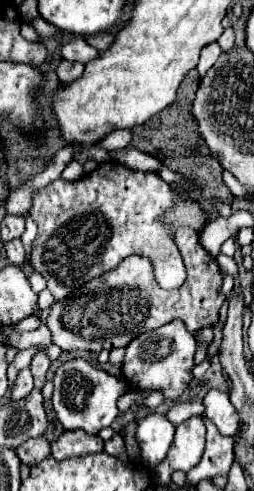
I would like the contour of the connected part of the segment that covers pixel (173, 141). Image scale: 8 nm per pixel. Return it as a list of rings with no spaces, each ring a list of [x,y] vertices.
[[[191,70],[185,76],[183,84],[179,86],[179,92],[177,92],[177,98],[173,104],[169,104],[163,112],[155,114],[151,120],[147,120],[145,124],[141,126],[135,126],[131,130],[133,138],[129,142],[127,148],[137,148],[137,150],[143,150],[155,158],[159,158],[167,168],[187,176],[187,178],[193,178],[197,180],[201,186],[203,186],[203,196],[199,198],[199,204],[211,214],[207,222],[211,222],[213,218],[217,218],[217,212],[213,208],[213,200],[219,198],[223,202],[231,202],[233,200],[233,194],[231,190],[225,186],[223,178],[221,178],[221,164],[213,160],[213,156],[209,154],[209,148],[207,148],[207,142],[199,136],[199,130],[197,130],[197,124],[195,124],[195,118],[191,116],[191,104],[193,104],[193,98],[195,98],[195,92],[199,88],[199,74],[197,70]]]

